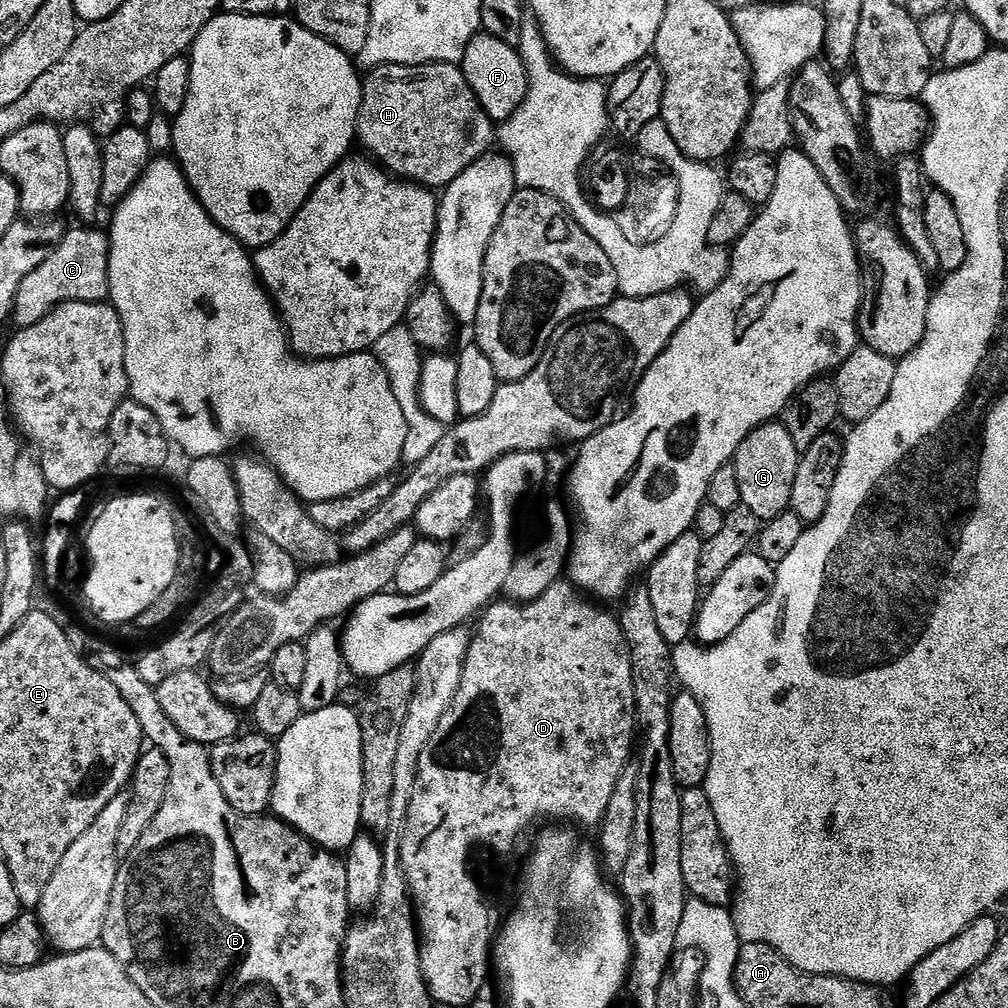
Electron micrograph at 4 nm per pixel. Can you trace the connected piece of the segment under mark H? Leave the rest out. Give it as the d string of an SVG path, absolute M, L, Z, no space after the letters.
M383 64L381 68L371 69L363 77L362 102L360 103L360 113L358 114L358 122L356 123L356 135L358 137L359 147L364 147L369 157L375 163L379 164L385 172L393 177L399 178L409 184L419 184L422 188L431 188L433 190L443 190L448 187L450 182L454 182L454 178L458 178L458 174L465 172L470 165L478 162L483 156L489 155L488 148L497 139L498 132L494 127L494 121L488 117L486 110L482 110L482 106L478 102L478 98L474 94L474 90L470 90L470 82L466 82L464 71L454 64L415 64L414 66L402 66L401 64Z

